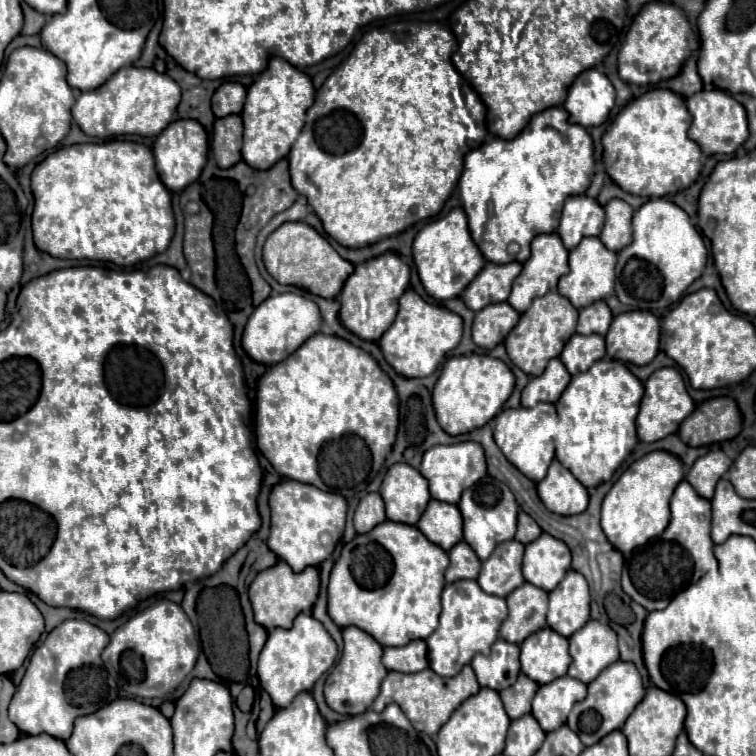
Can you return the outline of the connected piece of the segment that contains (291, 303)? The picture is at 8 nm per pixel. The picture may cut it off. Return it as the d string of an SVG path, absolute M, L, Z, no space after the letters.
M298 293L270 295L250 315L244 335L242 335L242 347L254 361L274 365L274 363L286 359L290 353L294 353L310 335L318 333L320 323L322 323L322 317L320 317L318 305L314 301L310 301Z

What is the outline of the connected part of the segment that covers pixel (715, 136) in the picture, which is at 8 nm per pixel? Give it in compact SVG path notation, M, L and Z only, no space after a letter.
M720 89L700 91L700 93L686 99L686 107L692 115L692 125L690 125L688 135L690 135L690 139L694 139L702 147L702 151L706 155L714 155L714 153L730 155L748 139L746 111L726 91L720 91Z

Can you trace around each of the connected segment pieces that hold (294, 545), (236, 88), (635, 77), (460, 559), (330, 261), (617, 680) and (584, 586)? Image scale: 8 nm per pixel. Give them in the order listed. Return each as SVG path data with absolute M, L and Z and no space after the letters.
M282 481L274 487L268 499L270 505L270 537L268 547L284 559L294 571L302 571L304 567L318 567L324 559L332 555L338 543L338 531L342 537L346 523L346 499L342 495L318 491L316 487Z
M236 81L222 83L212 97L212 111L216 117L226 117L232 113L242 113L242 103L246 97L246 87Z
M646 3L634 17L634 25L628 29L626 41L618 53L618 73L622 81L634 85L650 85L674 77L690 55L690 32L687 18L674 3Z
M466 541L456 543L450 551L450 565L446 569L446 583L454 583L458 579L476 579L480 573L480 559L472 551Z
M284 223L274 233L268 235L264 243L264 265L268 273L282 285L296 285L300 289L310 291L312 295L334 299L348 275L354 271L354 265L342 259L336 249L308 223Z
M616 661L608 665L592 683L588 683L588 695L584 701L576 703L568 715L568 727L580 737L584 745L598 743L610 731L622 729L628 715L644 697L644 685L634 663Z
M570 569L562 583L550 591L548 603L548 627L556 633L570 637L590 619L590 591L584 575Z

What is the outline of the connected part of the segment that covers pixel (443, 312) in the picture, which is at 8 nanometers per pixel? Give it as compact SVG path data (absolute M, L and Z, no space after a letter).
M408 289L400 297L400 309L396 321L380 337L380 349L384 359L404 377L426 377L436 371L448 351L452 351L462 339L462 317L450 309L424 301L414 289Z

